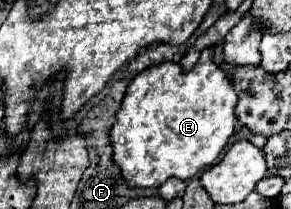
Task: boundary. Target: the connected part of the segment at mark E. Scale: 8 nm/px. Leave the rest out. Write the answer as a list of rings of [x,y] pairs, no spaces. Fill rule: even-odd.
[[[209,46],[201,52],[201,60],[187,74],[177,62],[161,62],[145,68],[137,74],[123,98],[123,104],[117,112],[117,122],[111,128],[111,144],[113,144],[113,160],[119,164],[125,180],[131,186],[151,188],[161,186],[167,178],[175,176],[181,180],[189,180],[203,170],[203,166],[215,164],[221,150],[227,146],[231,134],[235,132],[237,116],[237,92],[233,88],[231,78],[225,74],[221,66],[213,62],[215,48]]]

